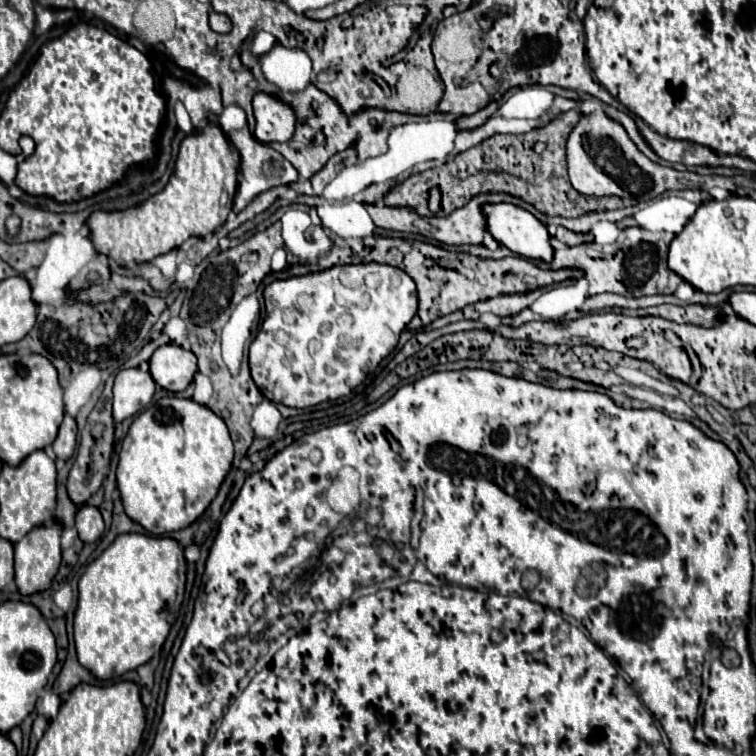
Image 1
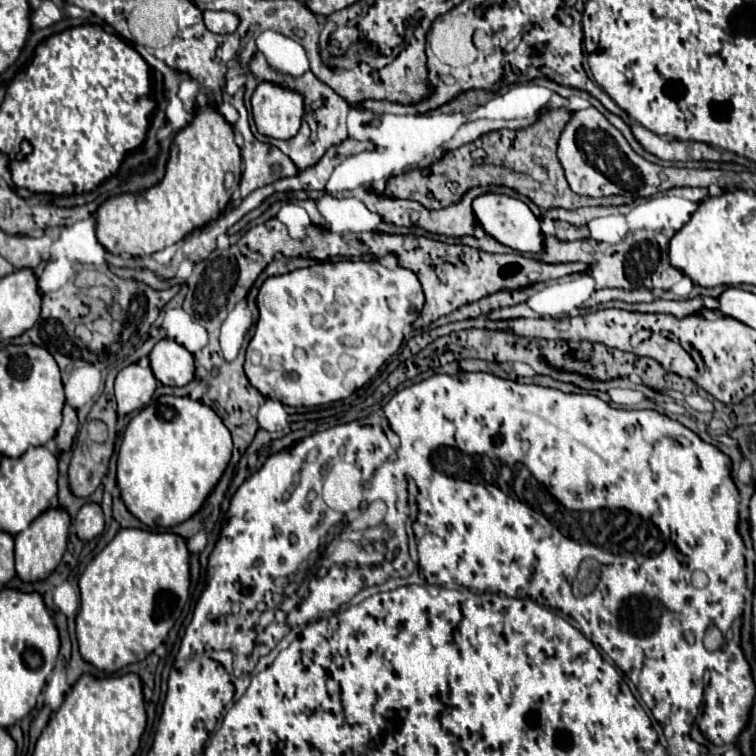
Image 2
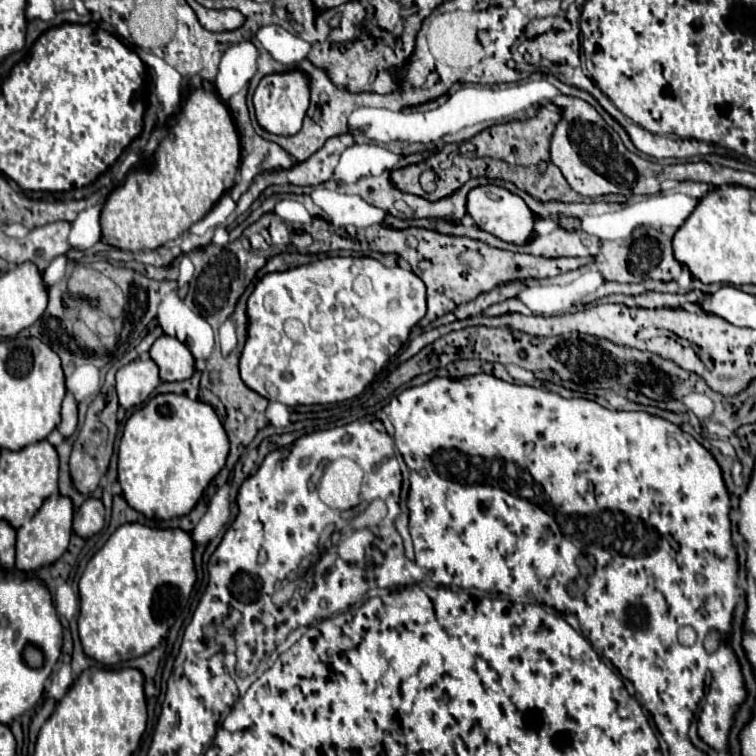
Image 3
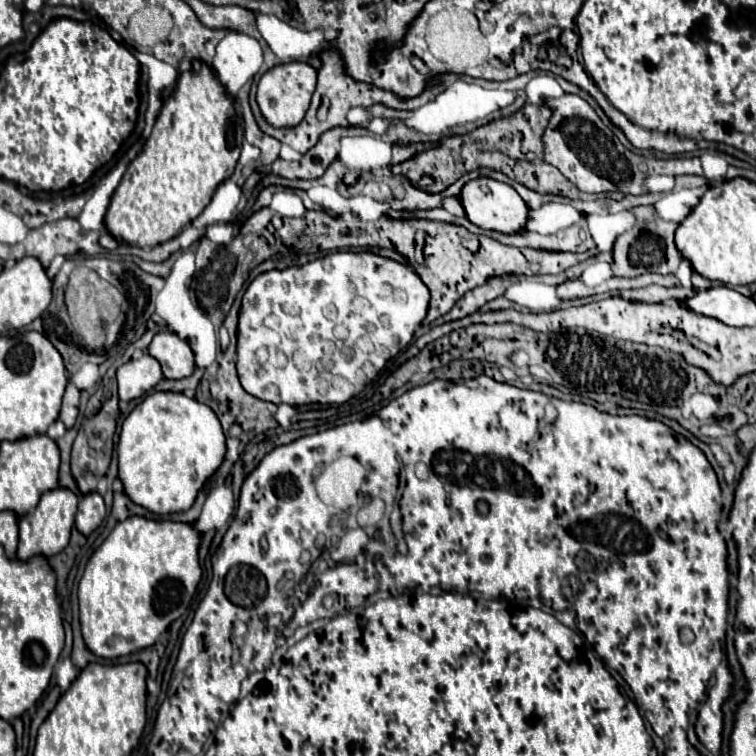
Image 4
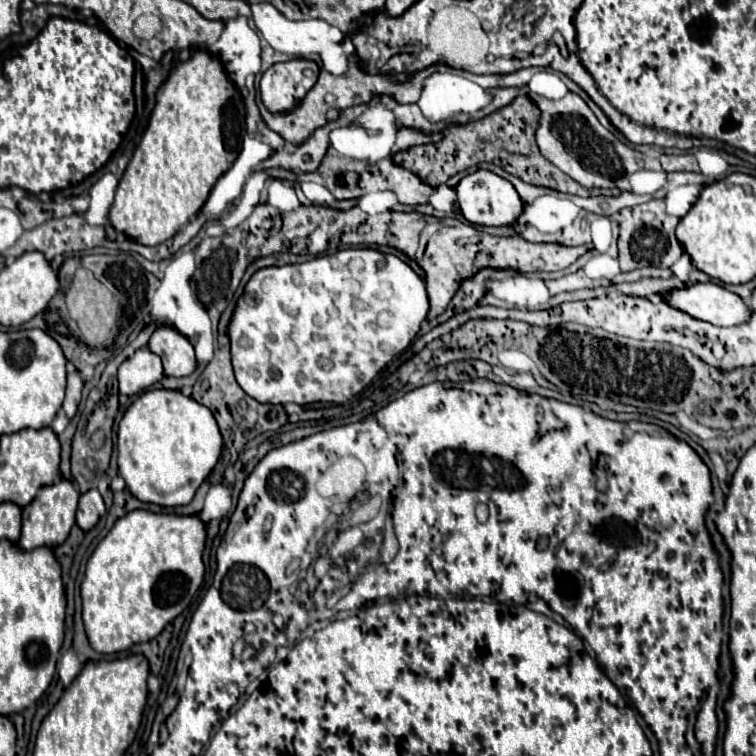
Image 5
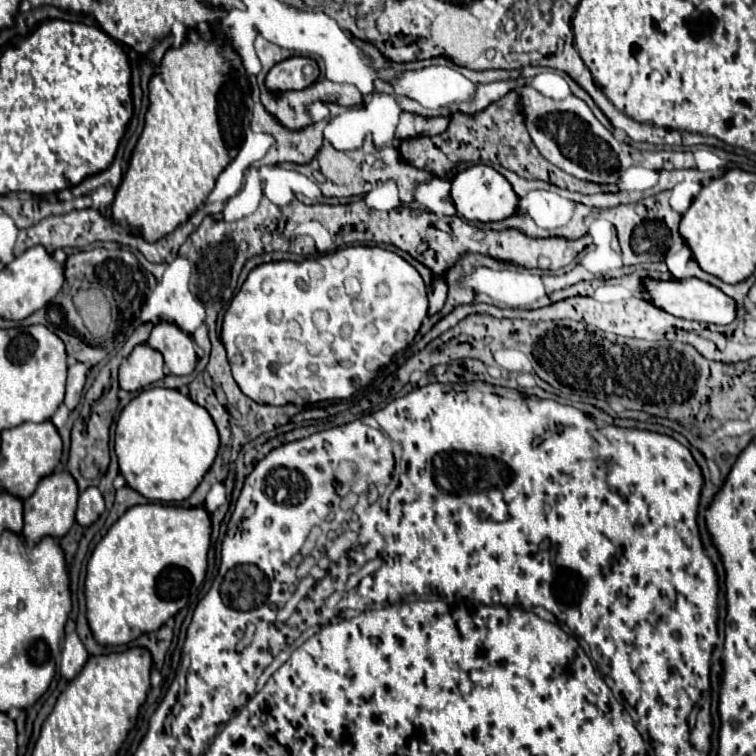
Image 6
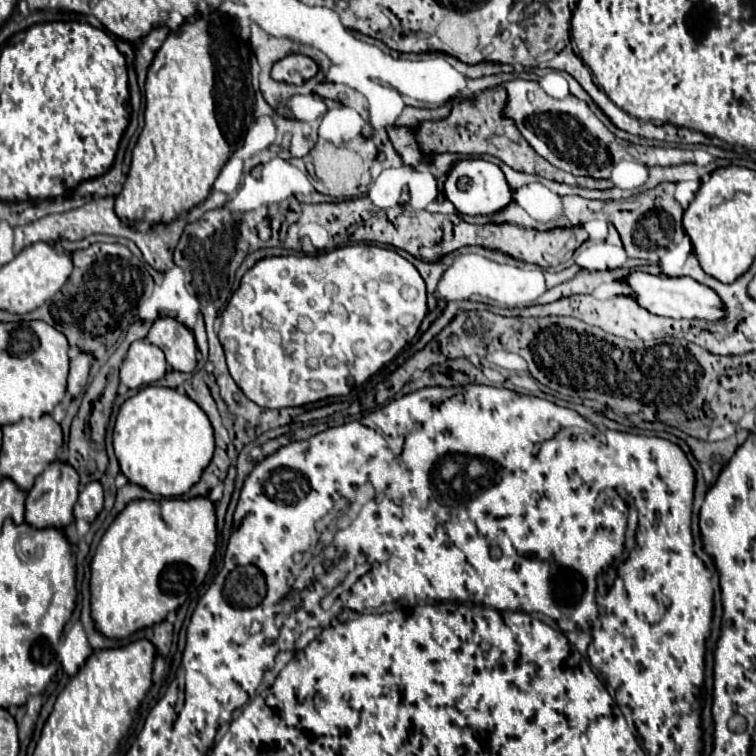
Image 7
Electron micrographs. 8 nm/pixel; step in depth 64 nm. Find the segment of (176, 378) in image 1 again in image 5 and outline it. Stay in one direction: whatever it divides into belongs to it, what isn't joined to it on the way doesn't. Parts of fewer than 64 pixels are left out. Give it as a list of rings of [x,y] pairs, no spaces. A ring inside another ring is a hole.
[[[158,326],[150,336],[148,348],[162,358],[166,376],[190,376],[196,370],[194,346],[176,328]]]

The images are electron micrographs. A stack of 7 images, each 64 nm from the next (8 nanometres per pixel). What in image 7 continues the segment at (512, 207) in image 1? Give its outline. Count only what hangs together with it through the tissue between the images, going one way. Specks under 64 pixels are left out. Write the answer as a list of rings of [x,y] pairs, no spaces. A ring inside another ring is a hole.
[[[464,158],[464,160],[456,162],[446,176],[444,194],[456,206],[456,210],[460,214],[470,214],[470,216],[494,214],[512,200],[512,190],[502,174],[502,170],[496,164],[482,160],[482,158]]]

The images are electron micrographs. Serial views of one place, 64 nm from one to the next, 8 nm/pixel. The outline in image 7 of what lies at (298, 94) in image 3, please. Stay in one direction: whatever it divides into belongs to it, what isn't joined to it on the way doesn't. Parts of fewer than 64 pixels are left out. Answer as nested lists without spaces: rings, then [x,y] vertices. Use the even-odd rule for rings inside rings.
[[[288,54],[282,60],[278,60],[272,68],[272,78],[290,82],[290,84],[302,84],[308,78],[316,76],[318,64],[302,54]]]

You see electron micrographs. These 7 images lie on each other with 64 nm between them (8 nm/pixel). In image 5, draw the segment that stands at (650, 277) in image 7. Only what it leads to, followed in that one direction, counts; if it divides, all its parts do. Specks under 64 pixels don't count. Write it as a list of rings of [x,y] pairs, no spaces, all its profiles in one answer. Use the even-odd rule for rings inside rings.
[[[696,282],[684,288],[672,288],[664,294],[664,300],[672,308],[714,326],[734,326],[750,318],[750,310],[742,298],[714,282]]]

